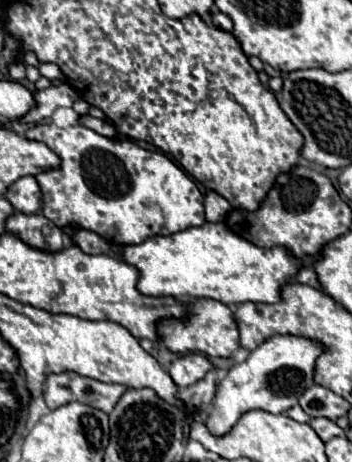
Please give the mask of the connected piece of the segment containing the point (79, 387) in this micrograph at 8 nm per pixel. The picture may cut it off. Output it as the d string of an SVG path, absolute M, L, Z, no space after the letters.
M63 371L59 375L51 373L45 377L43 399L49 409L57 409L63 403L79 401L105 413L111 413L111 409L115 407L125 389L127 389L125 385L101 383L91 377L77 375L73 371Z

